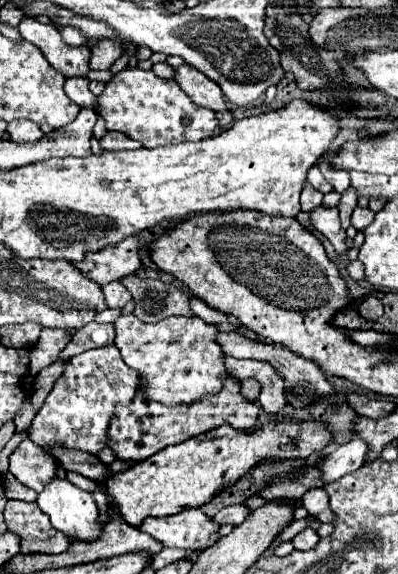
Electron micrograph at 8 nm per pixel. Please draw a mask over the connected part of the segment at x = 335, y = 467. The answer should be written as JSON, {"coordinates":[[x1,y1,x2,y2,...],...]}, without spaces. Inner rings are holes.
{"coordinates":[[353,439,335,449,333,453,325,455,315,465,315,469,321,473,321,479,325,483,331,483,347,473,357,471,365,463,365,453,367,453,367,443,363,443,363,439]]}

